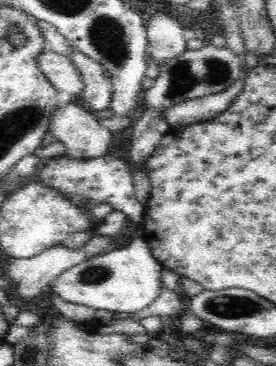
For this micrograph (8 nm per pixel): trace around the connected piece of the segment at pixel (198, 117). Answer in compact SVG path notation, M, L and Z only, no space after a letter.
M239 79L223 92L200 96L193 98L193 100L181 102L181 104L175 104L175 106L169 106L163 112L167 127L204 123L215 118L217 114L225 112L235 102L235 98L243 90L243 86L244 81Z

